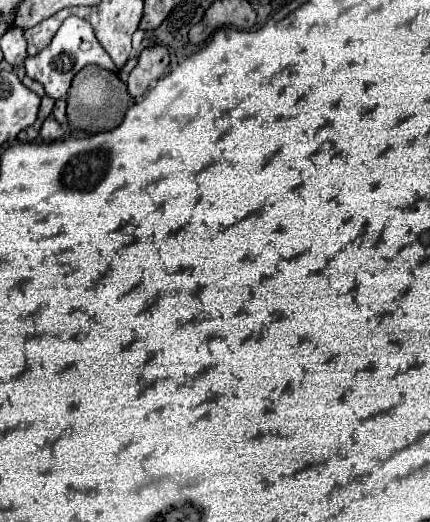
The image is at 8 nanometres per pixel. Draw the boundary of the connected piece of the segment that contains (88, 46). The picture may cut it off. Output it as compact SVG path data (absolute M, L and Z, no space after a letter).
M71 16L61 24L61 28L57 30L55 38L51 40L51 44L43 52L39 52L35 58L27 58L25 60L25 72L33 80L41 82L45 86L45 92L51 98L59 100L59 98L63 98L67 94L75 72L79 72L87 64L97 64L97 66L107 66L109 70L117 70L113 60L107 56L107 52L97 42L91 24L87 24L87 20Z

